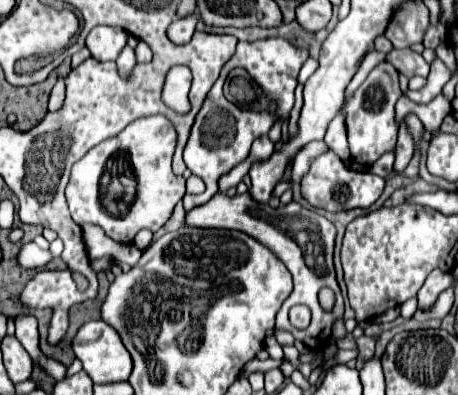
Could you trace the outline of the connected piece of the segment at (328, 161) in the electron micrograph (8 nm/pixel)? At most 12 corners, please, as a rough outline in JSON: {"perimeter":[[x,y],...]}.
{"perimeter":[[334,152],[316,158],[302,196],[338,212],[368,208],[384,178],[348,170]]}

